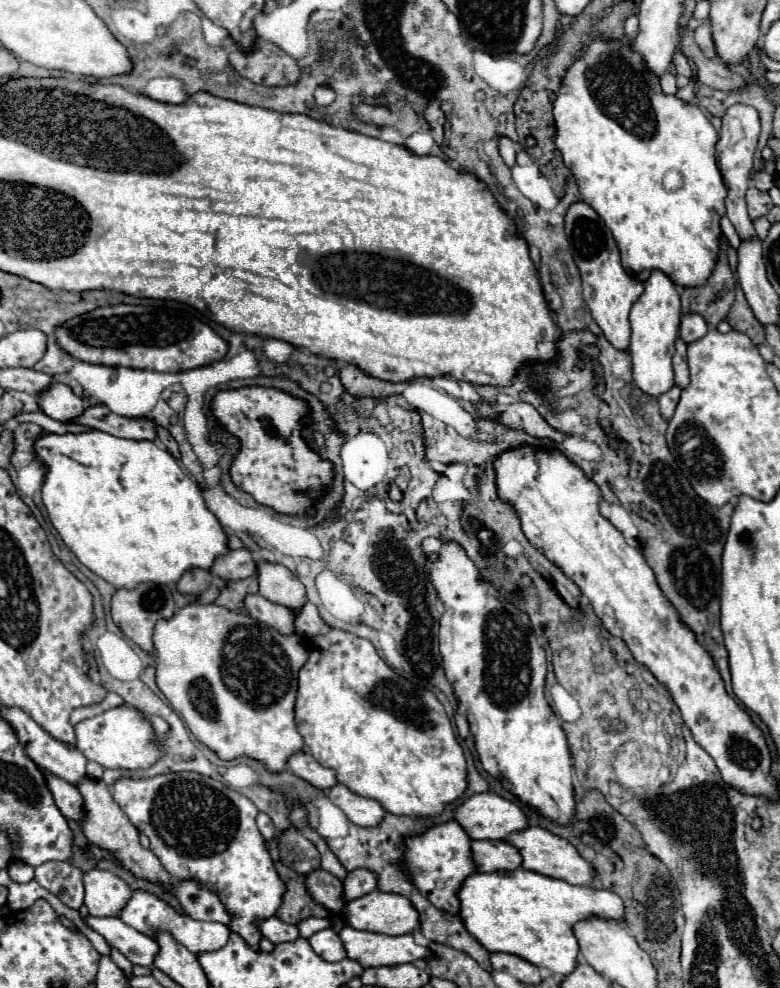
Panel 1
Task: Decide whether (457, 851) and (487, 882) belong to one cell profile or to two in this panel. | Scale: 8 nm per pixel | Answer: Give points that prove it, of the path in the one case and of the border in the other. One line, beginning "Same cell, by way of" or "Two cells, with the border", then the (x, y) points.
Two cells, with the border (458, 917), (461, 904), (457, 893), (467, 877), (479, 872)

